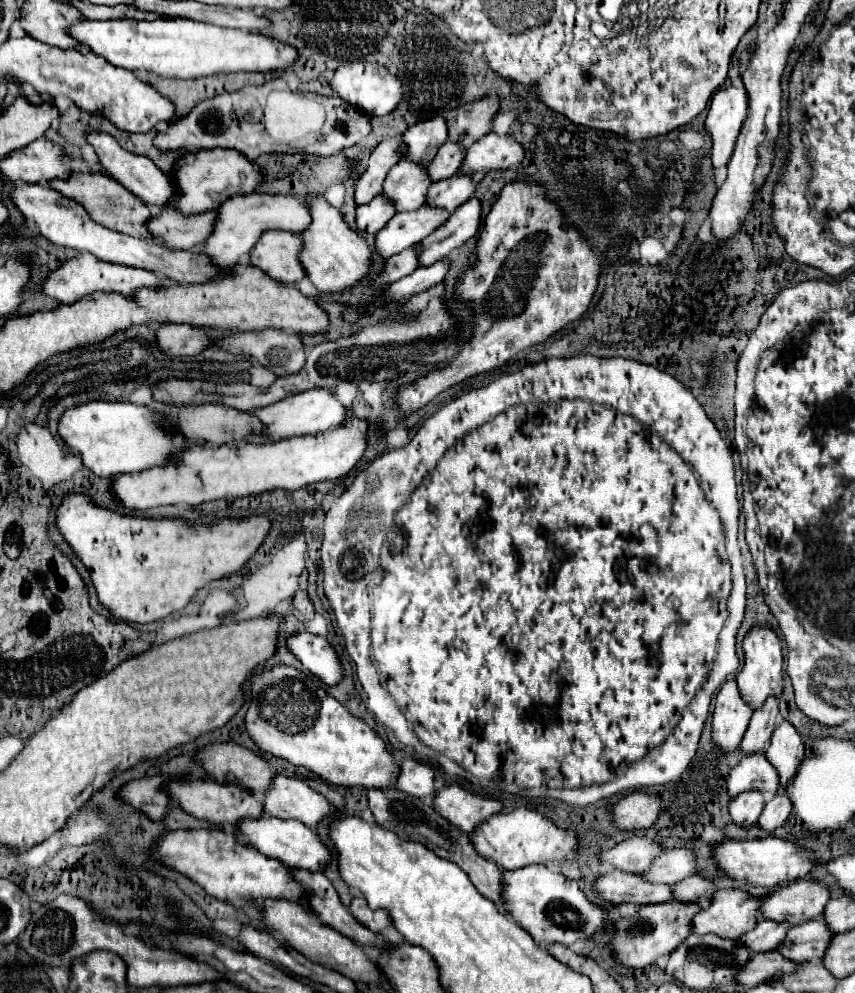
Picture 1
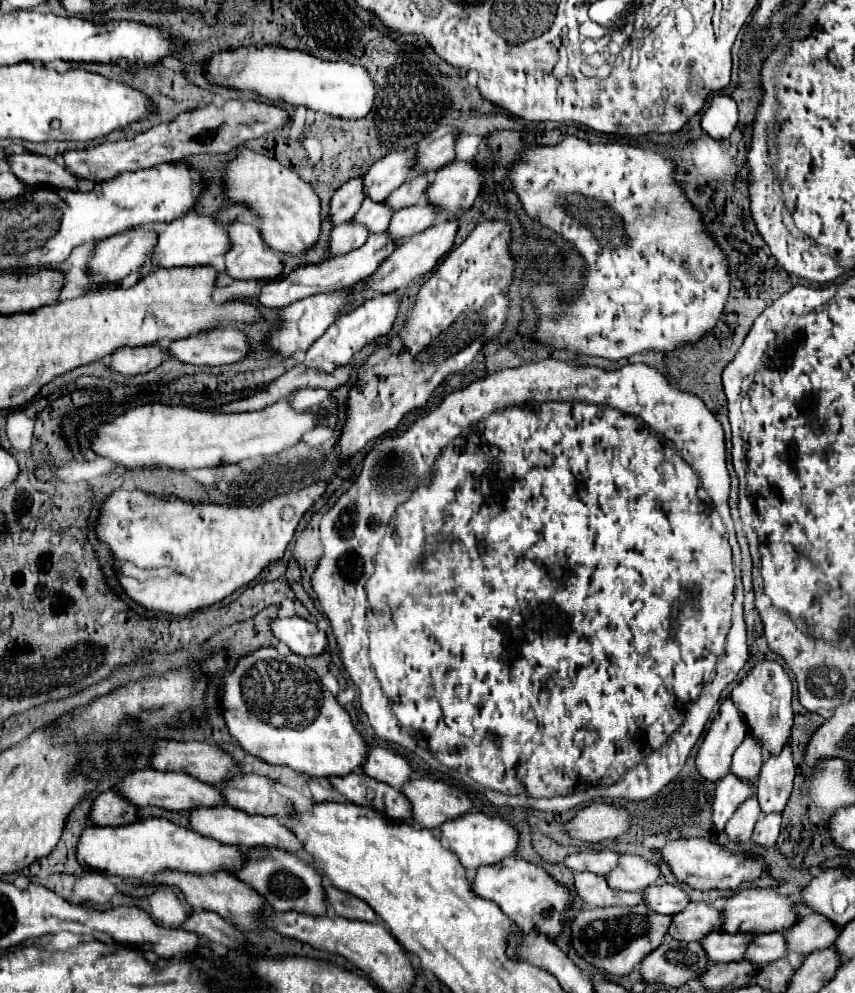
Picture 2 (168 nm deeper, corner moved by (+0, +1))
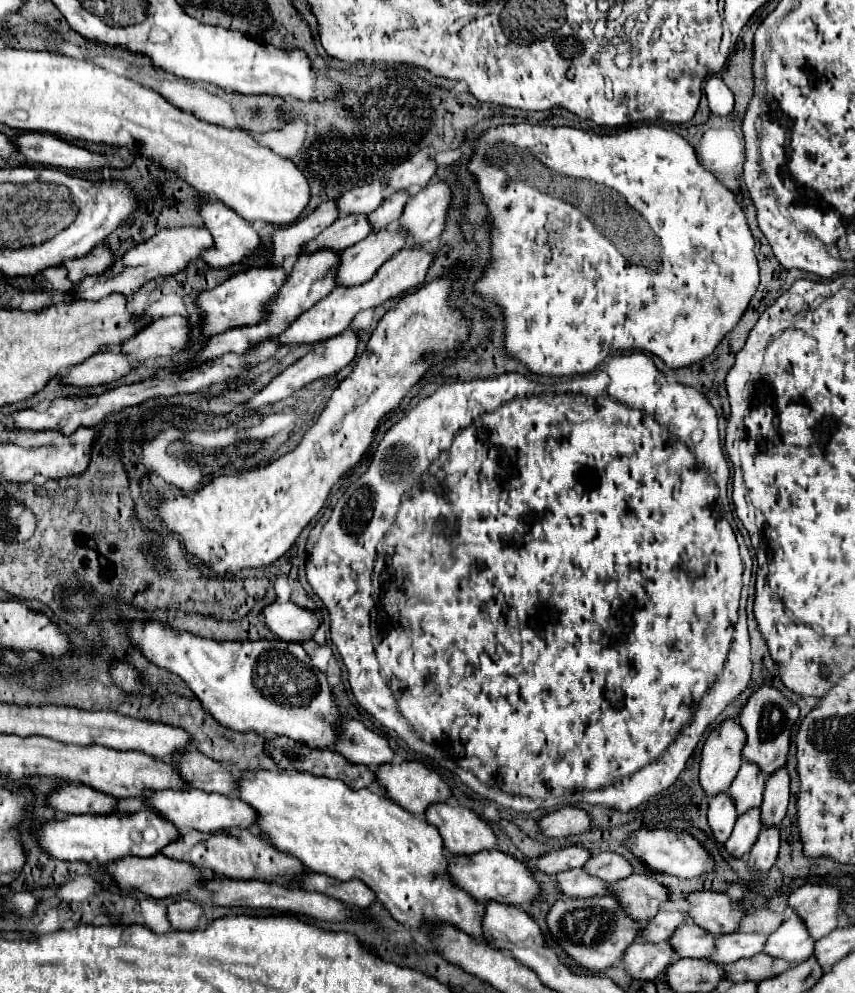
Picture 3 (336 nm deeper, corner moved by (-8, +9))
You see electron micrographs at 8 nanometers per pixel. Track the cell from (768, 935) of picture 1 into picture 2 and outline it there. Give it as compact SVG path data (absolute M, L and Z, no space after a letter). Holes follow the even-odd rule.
M714 931L706 939L702 939L702 947L712 961L740 961L746 955L748 945L754 941L756 933L720 933Z

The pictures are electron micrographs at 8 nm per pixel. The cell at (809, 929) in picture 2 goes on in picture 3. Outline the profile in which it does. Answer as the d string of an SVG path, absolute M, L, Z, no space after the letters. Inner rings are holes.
M792 915L768 937L762 953L788 963L802 963L812 955L812 947L814 941L806 935L806 927L802 927L798 915Z

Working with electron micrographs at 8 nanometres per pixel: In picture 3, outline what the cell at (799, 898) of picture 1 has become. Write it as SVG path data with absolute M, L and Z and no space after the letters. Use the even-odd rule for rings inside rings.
M694 891L686 895L686 901L690 903L688 919L712 935L736 931L744 917L744 909L724 893Z

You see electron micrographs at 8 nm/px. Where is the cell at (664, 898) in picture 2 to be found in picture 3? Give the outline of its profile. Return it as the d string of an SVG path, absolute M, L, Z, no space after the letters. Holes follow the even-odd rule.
M636 873L610 883L606 893L610 893L634 921L650 921L658 913L660 903L668 899L668 891L660 883Z

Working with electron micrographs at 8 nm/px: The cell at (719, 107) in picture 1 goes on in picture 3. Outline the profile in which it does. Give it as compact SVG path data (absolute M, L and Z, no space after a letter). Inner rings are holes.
M710 75L704 85L704 93L708 97L710 109L714 115L728 115L734 109L734 95L720 79L720 75Z

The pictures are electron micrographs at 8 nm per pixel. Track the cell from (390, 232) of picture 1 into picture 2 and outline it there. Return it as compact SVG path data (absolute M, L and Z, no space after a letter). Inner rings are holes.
M382 231L382 233L372 233L368 237L368 241L346 253L346 255L340 255L340 257L334 257L330 261L324 261L320 265L306 265L306 267L298 267L296 271L292 271L288 277L282 277L278 281L270 281L262 287L262 293L256 297L256 301L268 309L284 309L288 307L290 303L294 301L300 301L300 299L306 299L310 295L318 295L318 293L326 293L326 291L338 291L342 287L348 287L350 283L358 283L358 279L366 279L370 277L378 265L382 261L386 261L386 257L392 255L392 251L396 251L396 247L400 245L402 241L400 239L392 239L392 235L388 231Z

